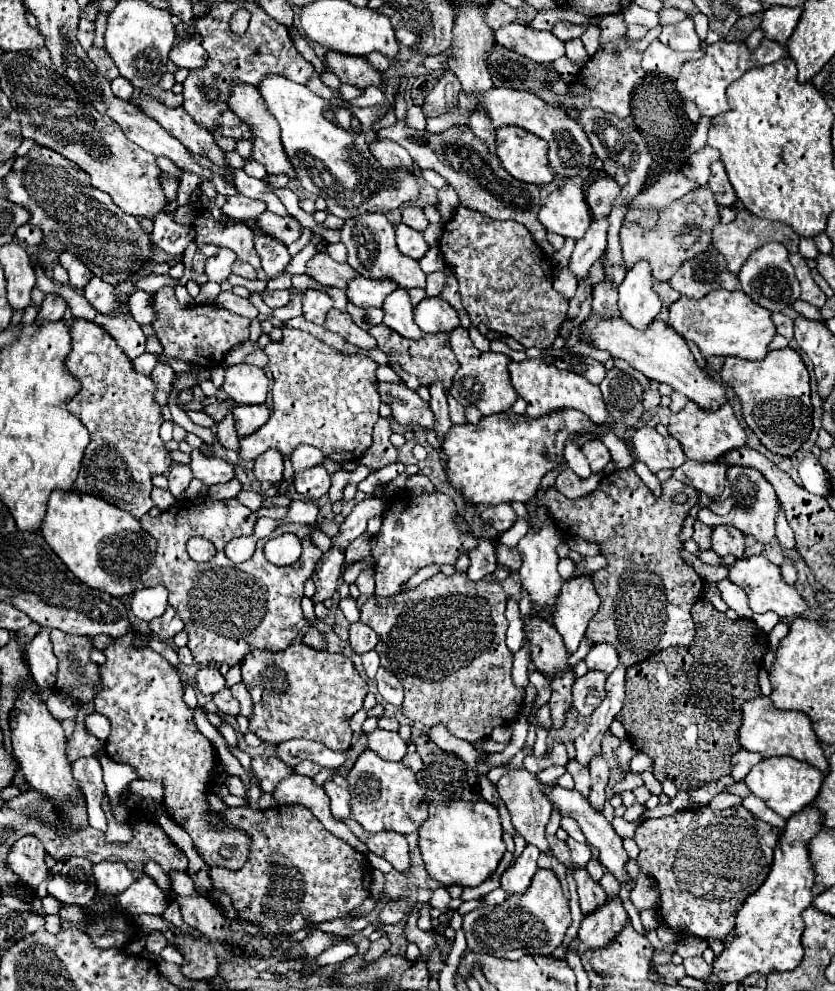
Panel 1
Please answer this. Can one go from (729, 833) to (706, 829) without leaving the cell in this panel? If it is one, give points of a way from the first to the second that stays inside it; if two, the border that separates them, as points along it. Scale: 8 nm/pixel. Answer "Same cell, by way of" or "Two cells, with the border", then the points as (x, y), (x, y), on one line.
Same cell, by way of (717, 827)

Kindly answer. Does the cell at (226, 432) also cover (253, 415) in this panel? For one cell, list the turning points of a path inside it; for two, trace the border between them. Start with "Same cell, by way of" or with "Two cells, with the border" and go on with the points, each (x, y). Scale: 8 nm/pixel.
Two cells, with the border (233, 407), (234, 426), (240, 438)

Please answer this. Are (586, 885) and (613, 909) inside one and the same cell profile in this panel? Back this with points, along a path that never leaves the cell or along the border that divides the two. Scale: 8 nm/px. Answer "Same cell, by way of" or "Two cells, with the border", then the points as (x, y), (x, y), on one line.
Two cells, with the border (585, 914), (592, 914), (592, 912), (596, 911), (601, 905), (604, 905), (607, 902), (608, 898)

